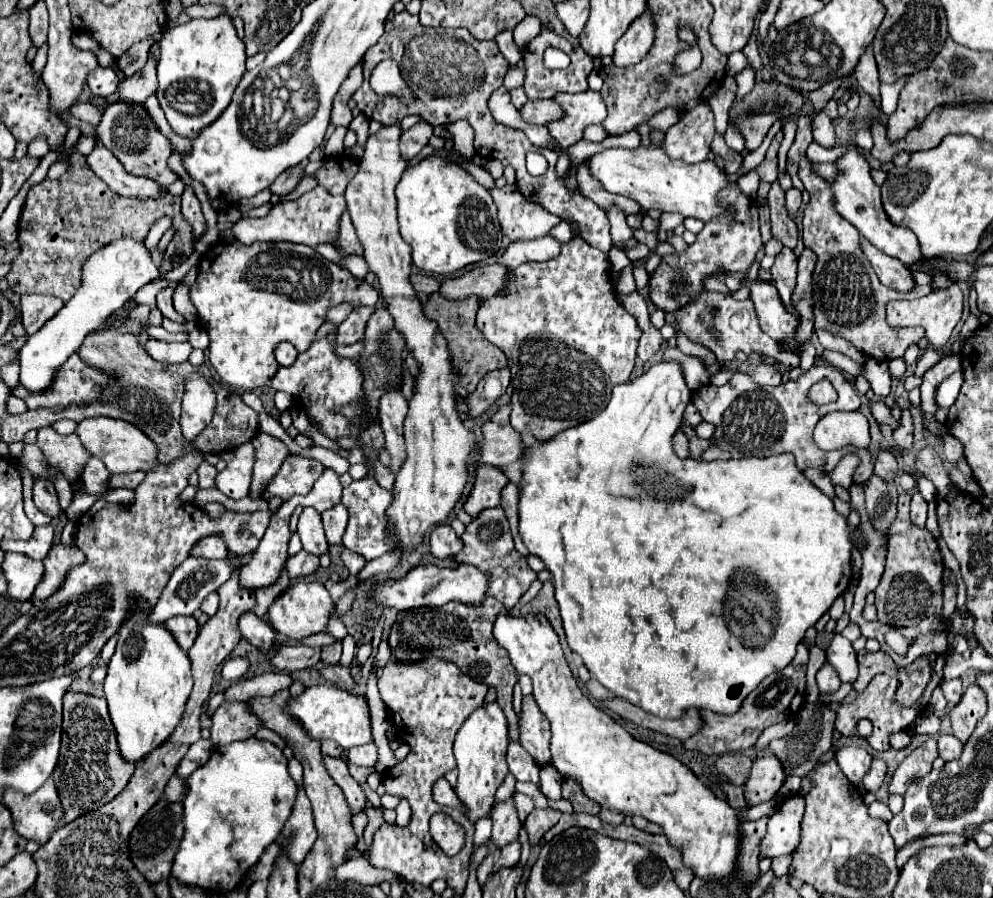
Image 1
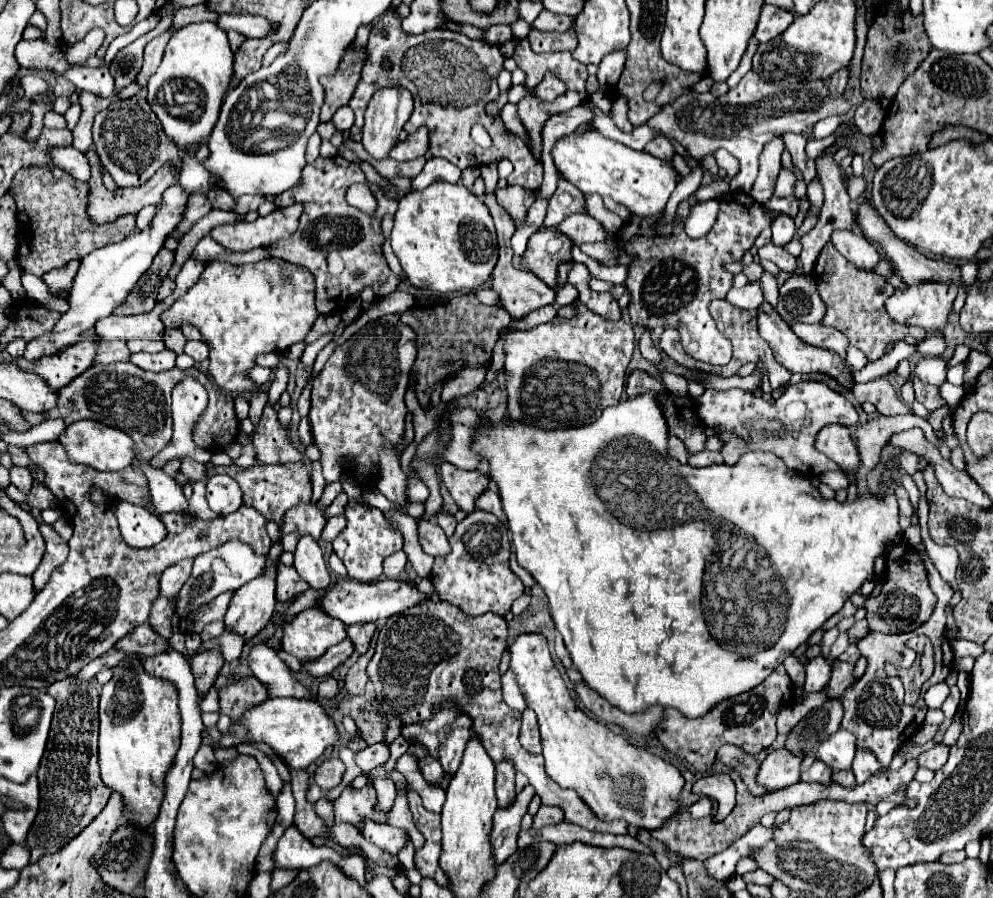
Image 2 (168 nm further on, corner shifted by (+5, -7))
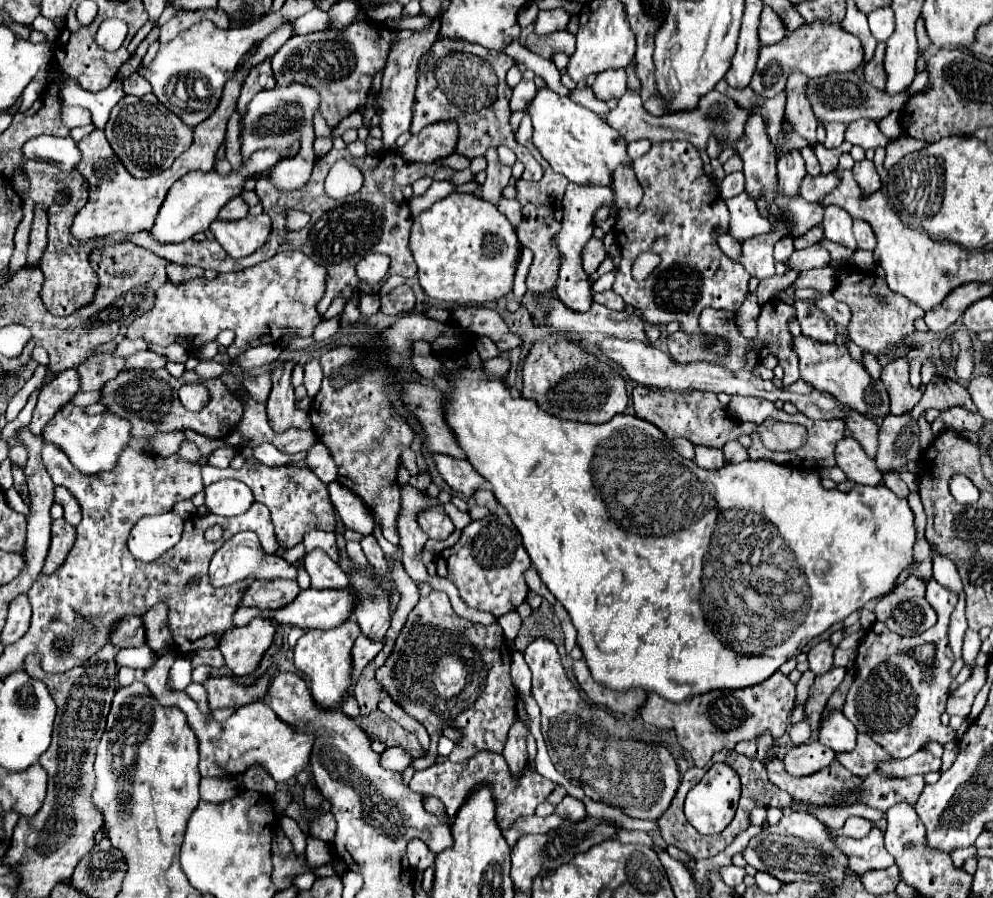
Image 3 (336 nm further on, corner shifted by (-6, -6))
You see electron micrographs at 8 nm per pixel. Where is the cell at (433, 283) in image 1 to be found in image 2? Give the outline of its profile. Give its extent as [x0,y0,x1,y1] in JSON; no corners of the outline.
[476,289,498,306]

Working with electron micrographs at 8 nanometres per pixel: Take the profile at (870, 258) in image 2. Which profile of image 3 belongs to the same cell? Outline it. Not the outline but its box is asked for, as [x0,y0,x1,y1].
[822,205,858,251]

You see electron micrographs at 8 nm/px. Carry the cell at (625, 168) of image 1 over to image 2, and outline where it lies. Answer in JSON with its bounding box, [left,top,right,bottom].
[551,128,677,216]

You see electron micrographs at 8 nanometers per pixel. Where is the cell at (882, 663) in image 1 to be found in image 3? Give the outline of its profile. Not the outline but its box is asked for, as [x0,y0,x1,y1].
[806,667,846,731]

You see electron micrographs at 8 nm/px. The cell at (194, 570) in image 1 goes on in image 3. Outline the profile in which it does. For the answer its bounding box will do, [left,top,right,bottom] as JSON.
[210,531,296,587]

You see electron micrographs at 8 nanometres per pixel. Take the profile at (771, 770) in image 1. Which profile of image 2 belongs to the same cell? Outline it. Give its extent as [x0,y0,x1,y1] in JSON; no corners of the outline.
[759,748,803,792]

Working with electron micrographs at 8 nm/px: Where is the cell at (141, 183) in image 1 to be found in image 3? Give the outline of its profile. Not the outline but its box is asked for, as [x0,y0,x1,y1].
[24,137,82,171]

